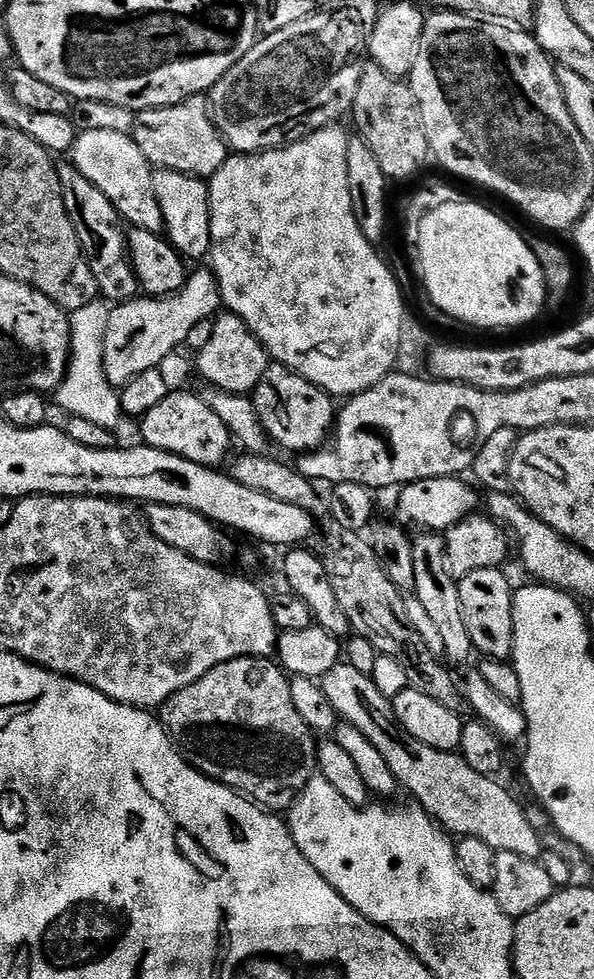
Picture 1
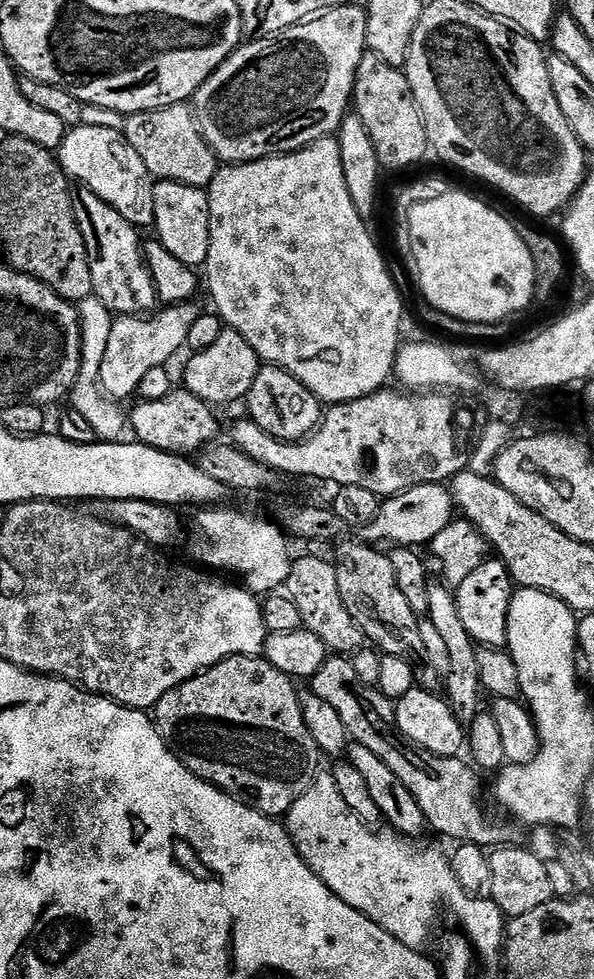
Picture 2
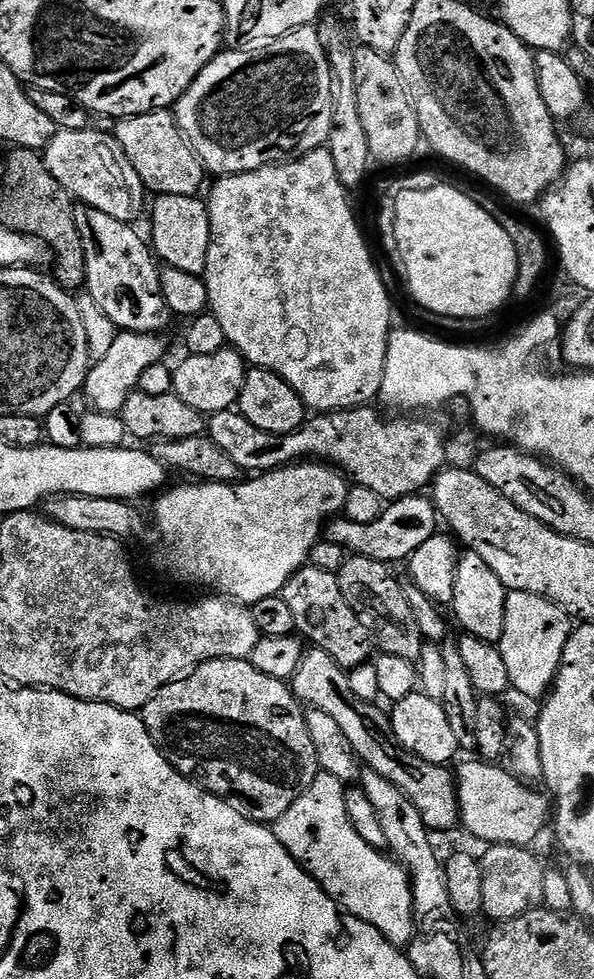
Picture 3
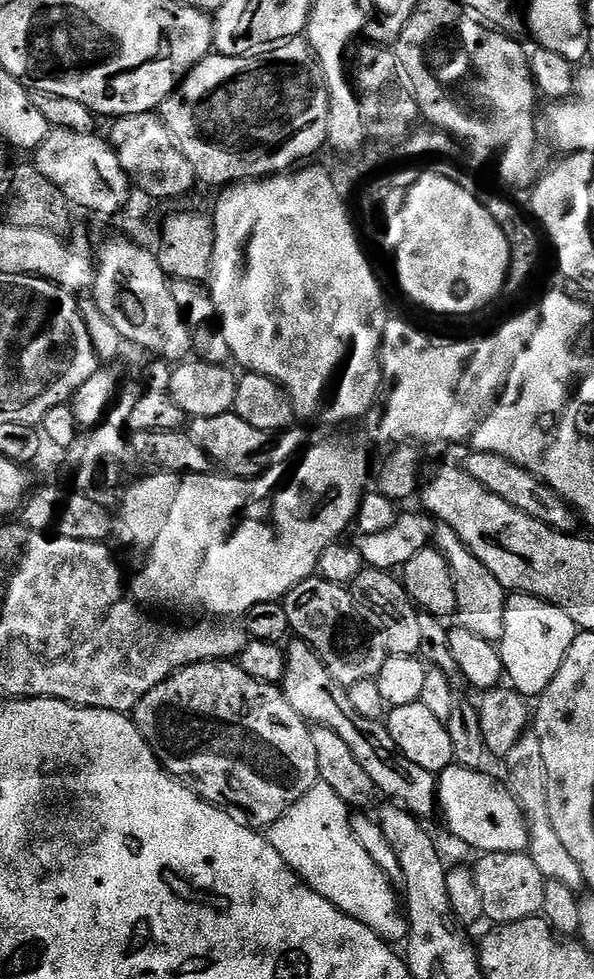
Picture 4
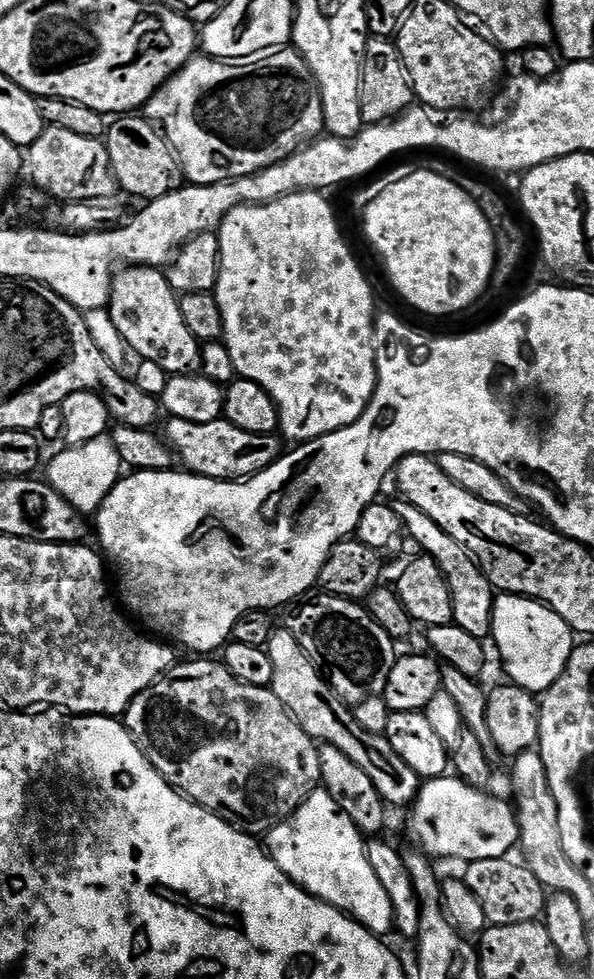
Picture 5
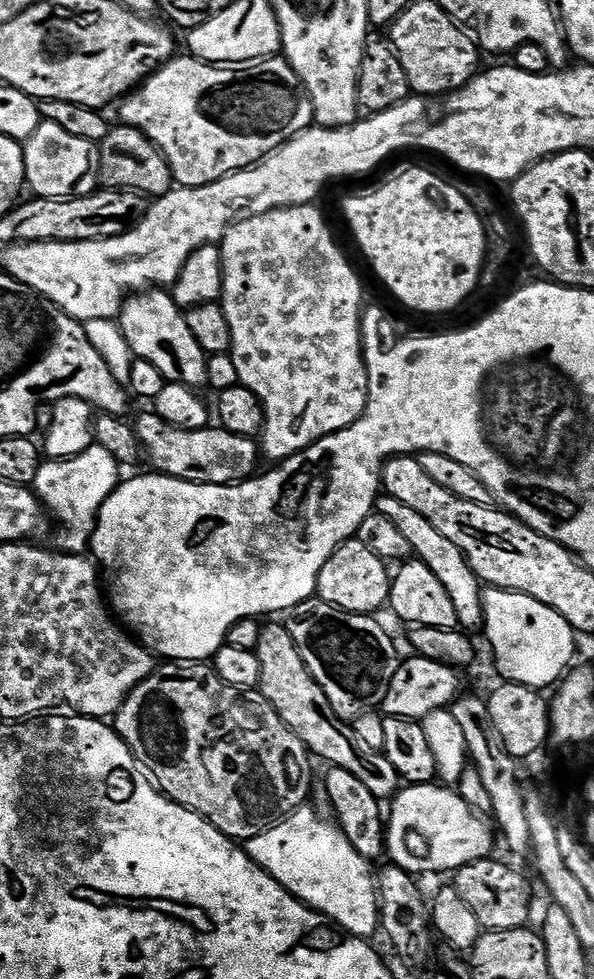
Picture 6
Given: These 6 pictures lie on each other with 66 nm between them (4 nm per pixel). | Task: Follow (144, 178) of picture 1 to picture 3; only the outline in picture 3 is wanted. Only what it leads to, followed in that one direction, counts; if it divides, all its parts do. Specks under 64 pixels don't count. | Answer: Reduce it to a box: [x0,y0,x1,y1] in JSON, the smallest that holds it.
[42,126,146,225]

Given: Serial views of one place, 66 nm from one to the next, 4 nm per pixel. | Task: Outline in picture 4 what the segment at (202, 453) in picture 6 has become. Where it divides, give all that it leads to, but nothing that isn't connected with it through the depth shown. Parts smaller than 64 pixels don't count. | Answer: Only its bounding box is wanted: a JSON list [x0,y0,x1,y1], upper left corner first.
[186,411,306,478]

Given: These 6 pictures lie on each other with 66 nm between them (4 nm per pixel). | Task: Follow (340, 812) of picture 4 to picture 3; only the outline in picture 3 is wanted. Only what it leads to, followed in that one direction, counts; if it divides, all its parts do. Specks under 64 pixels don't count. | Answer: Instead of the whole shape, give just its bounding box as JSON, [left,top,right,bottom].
[276,772,418,946]

